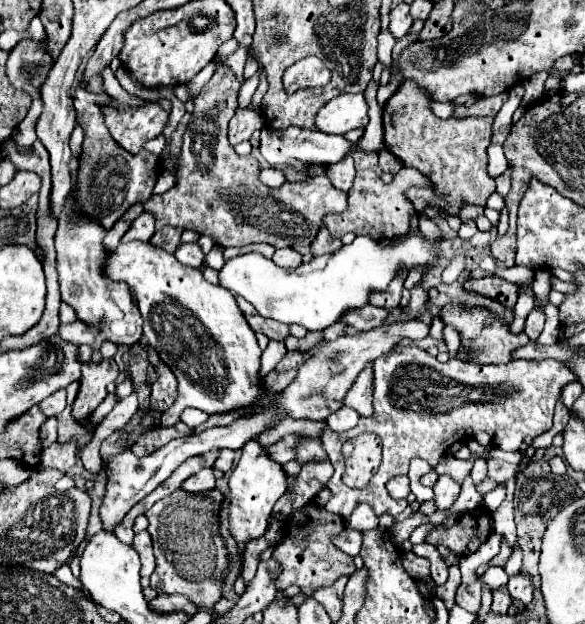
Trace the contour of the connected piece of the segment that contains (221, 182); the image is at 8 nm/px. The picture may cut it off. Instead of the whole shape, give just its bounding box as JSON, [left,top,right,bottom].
[144,58,348,248]

